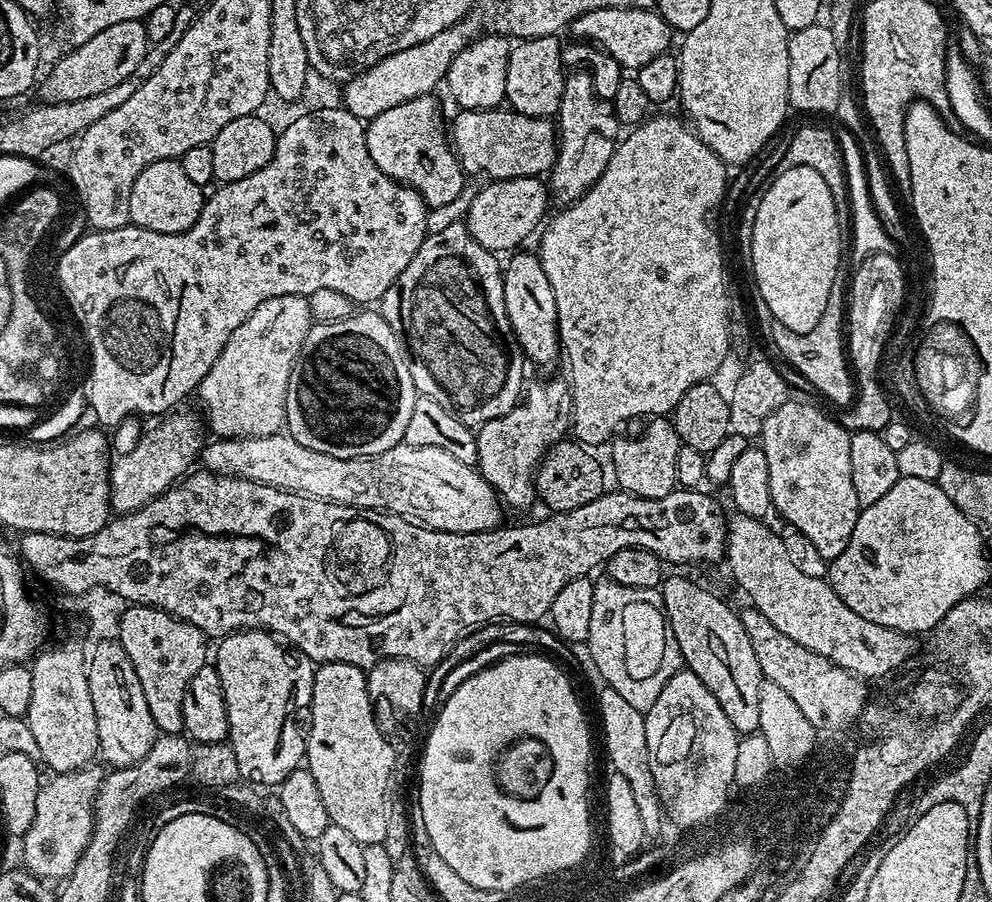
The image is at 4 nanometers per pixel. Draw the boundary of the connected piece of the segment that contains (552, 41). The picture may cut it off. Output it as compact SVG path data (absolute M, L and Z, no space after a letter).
M556 36L535 37L532 40L520 40L510 54L510 66L506 70L507 107L513 112L527 116L552 118L559 113L564 89L564 52L560 49Z

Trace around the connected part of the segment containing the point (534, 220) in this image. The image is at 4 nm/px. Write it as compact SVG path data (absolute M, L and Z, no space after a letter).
M536 176L495 180L485 185L480 193L472 196L466 223L478 246L486 246L488 252L506 254L521 247L521 243L530 237L537 227L537 230L541 227L547 217L546 208L550 205L550 190L547 183Z

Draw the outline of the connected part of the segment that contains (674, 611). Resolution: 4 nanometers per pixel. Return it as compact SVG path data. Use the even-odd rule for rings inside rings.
M669 575L662 585L664 598L664 614L668 617L668 627L678 642L678 650L683 667L692 672L718 698L718 706L730 718L734 730L738 734L761 731L760 726L760 691L766 683L762 670L758 666L758 657L754 655L754 646L750 642L750 634L746 634L746 626L742 626L740 612L732 609L720 596L715 596L708 588L687 580L684 576Z

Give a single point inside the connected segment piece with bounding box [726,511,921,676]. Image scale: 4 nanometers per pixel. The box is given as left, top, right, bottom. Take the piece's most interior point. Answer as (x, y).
(806, 608)

